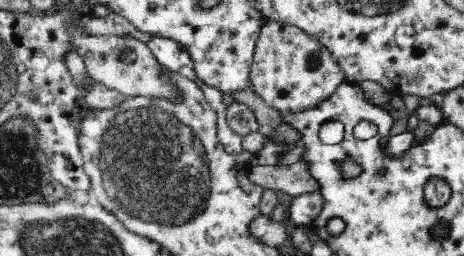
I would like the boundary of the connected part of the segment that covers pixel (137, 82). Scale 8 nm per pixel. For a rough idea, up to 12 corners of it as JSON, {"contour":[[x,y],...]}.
{"contour":[[123,35],[76,36],[90,78],[126,97],[179,104],[176,73]]}

